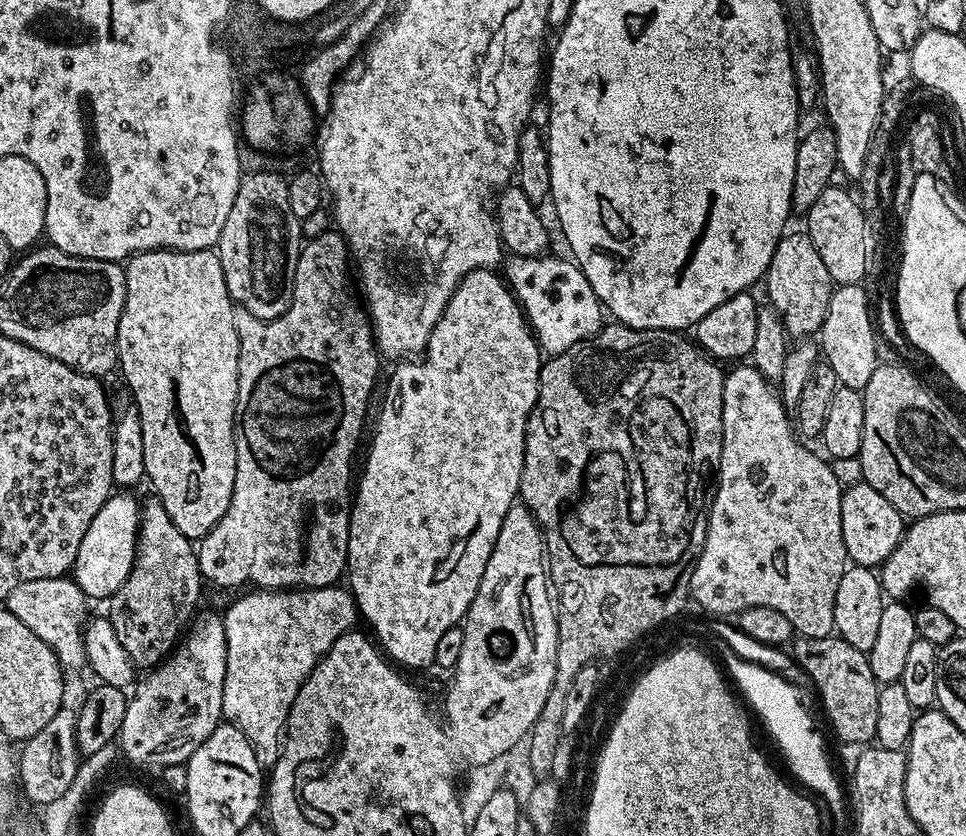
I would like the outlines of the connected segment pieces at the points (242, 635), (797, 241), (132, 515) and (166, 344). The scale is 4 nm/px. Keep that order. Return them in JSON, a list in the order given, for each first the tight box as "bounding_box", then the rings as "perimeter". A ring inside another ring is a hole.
[{"bounding_box":[222,586,358,770],"perimeter":[[[344,586],[248,590],[240,595],[244,594],[222,612],[226,634],[223,719],[246,734],[261,769],[270,770],[284,752],[290,710],[298,690],[330,646],[342,634],[353,631],[358,609],[351,591]]]},{"bounding_box":[767,231,834,338],"perimeter":[[[807,231],[791,232],[780,237],[774,250],[774,258],[768,267],[767,303],[782,318],[784,331],[789,337],[808,338],[819,333],[826,318],[826,306],[832,297],[834,285],[830,278],[830,270],[826,270],[818,250],[814,250],[814,242],[809,238]]]},{"bounding_box":[70,494,141,601],"perimeter":[[[113,494],[98,510],[98,514],[94,514],[86,534],[82,534],[82,546],[78,546],[70,576],[84,591],[89,601],[107,601],[130,574],[135,562],[140,510],[141,505],[134,497]]]},{"bounding_box":[116,248,240,542],"perimeter":[[[155,248],[138,252],[127,261],[124,281],[126,302],[122,318],[118,318],[116,359],[142,422],[144,474],[178,530],[191,542],[199,542],[226,514],[234,494],[240,361],[234,301],[228,295],[219,255],[212,250],[176,252],[172,248]]]}]

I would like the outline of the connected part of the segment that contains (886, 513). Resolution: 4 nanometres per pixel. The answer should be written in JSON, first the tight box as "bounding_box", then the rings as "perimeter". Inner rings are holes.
{"bounding_box":[842,482,906,570],"perimeter":[[[857,482],[843,489],[842,542],[852,564],[860,564],[873,570],[879,569],[894,552],[894,546],[898,546],[904,536],[905,527],[906,517],[894,510],[894,506],[890,506],[890,502],[886,502],[886,498],[882,498],[882,494],[874,490],[874,486]]]}

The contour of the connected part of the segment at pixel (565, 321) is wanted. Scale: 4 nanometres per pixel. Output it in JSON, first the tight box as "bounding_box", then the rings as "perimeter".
{"bounding_box":[506,255,602,356],"perimeter":[[[552,255],[512,256],[506,283],[516,297],[541,353],[557,356],[600,331],[602,305],[579,264]]]}

